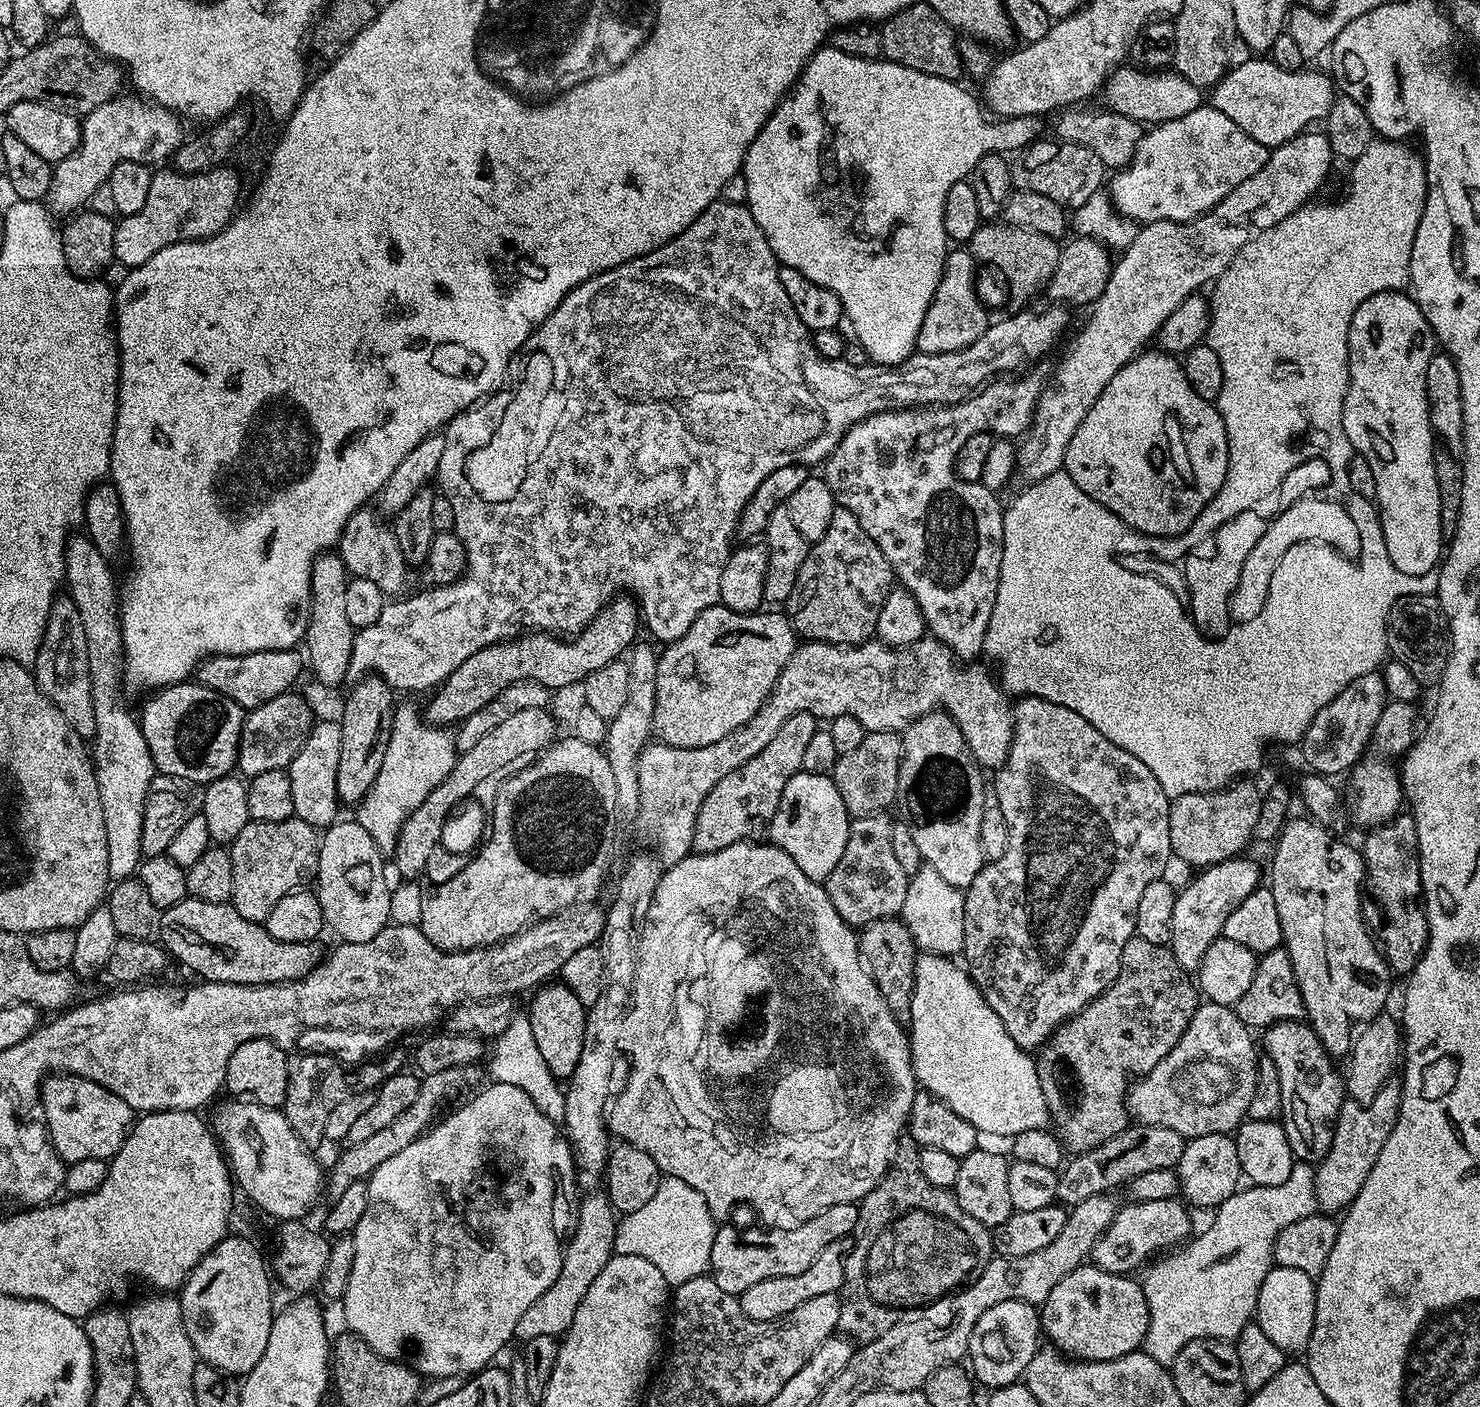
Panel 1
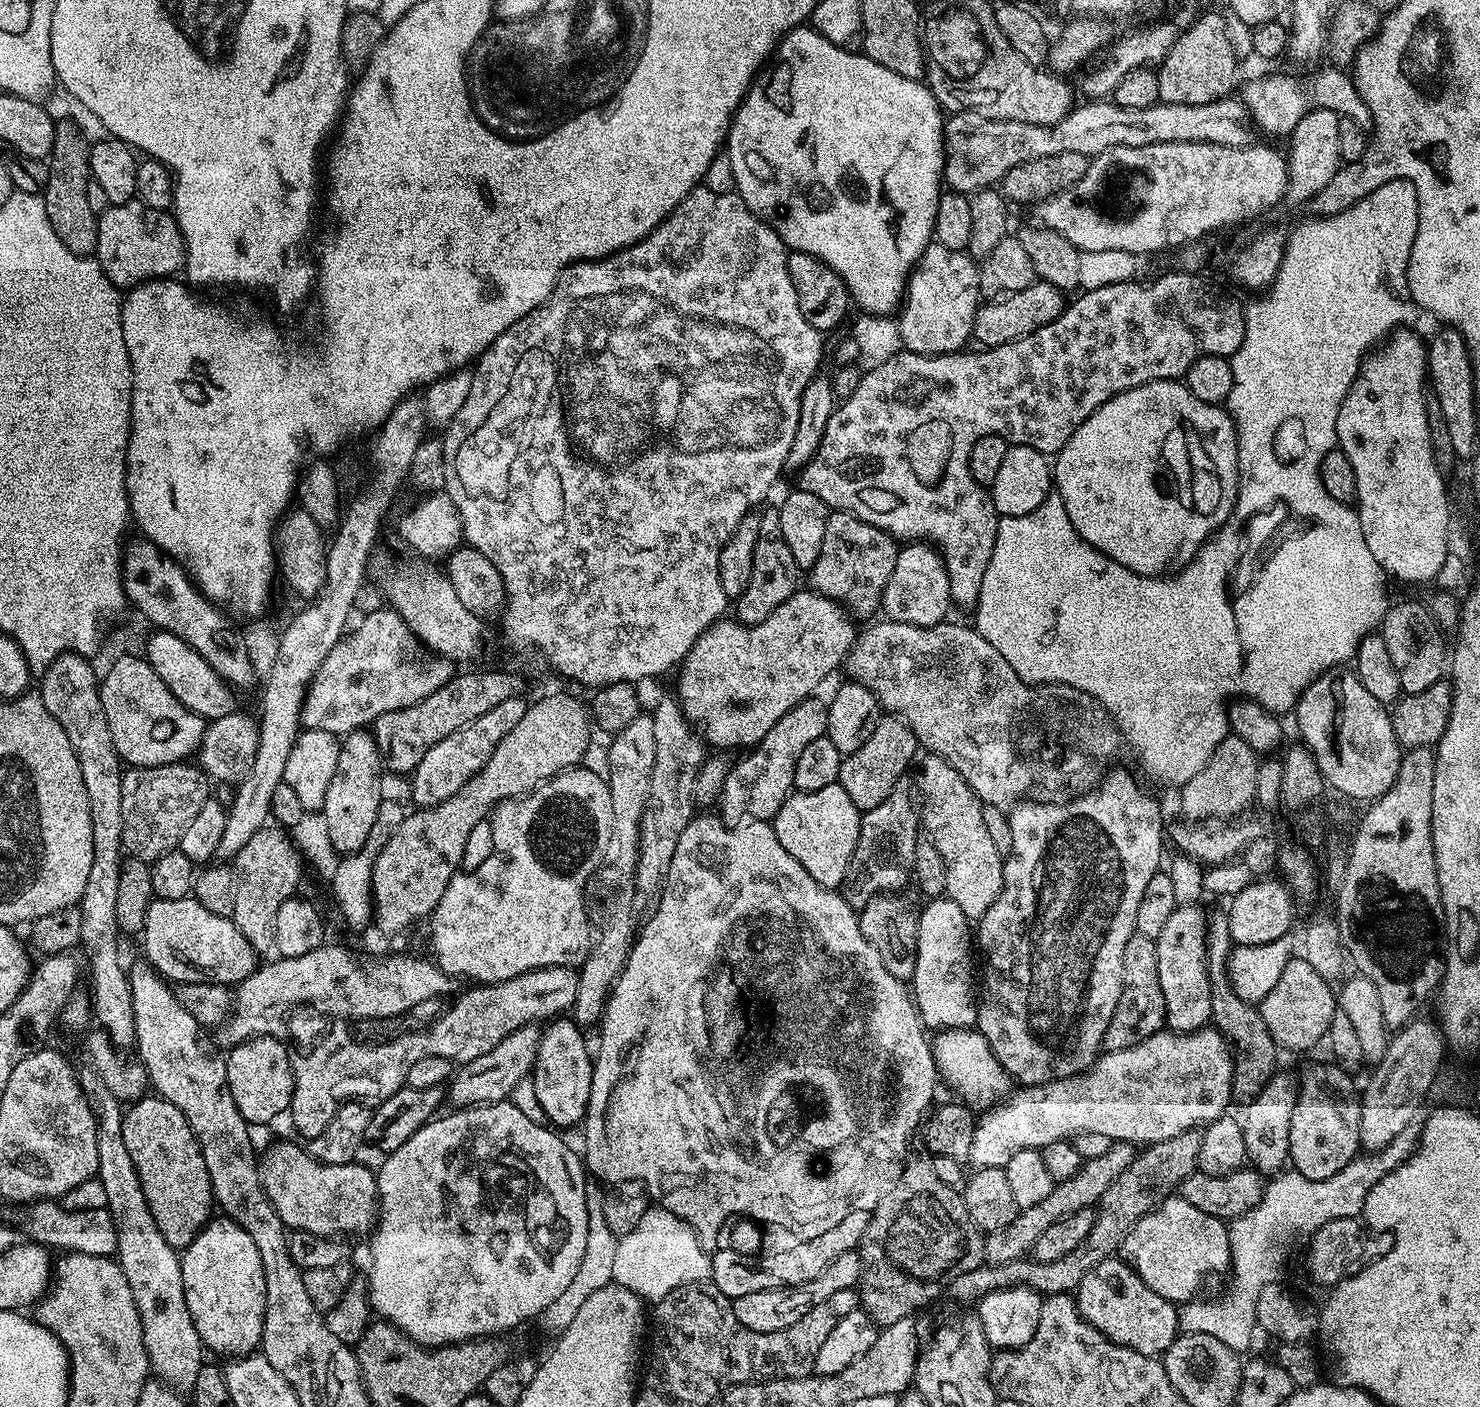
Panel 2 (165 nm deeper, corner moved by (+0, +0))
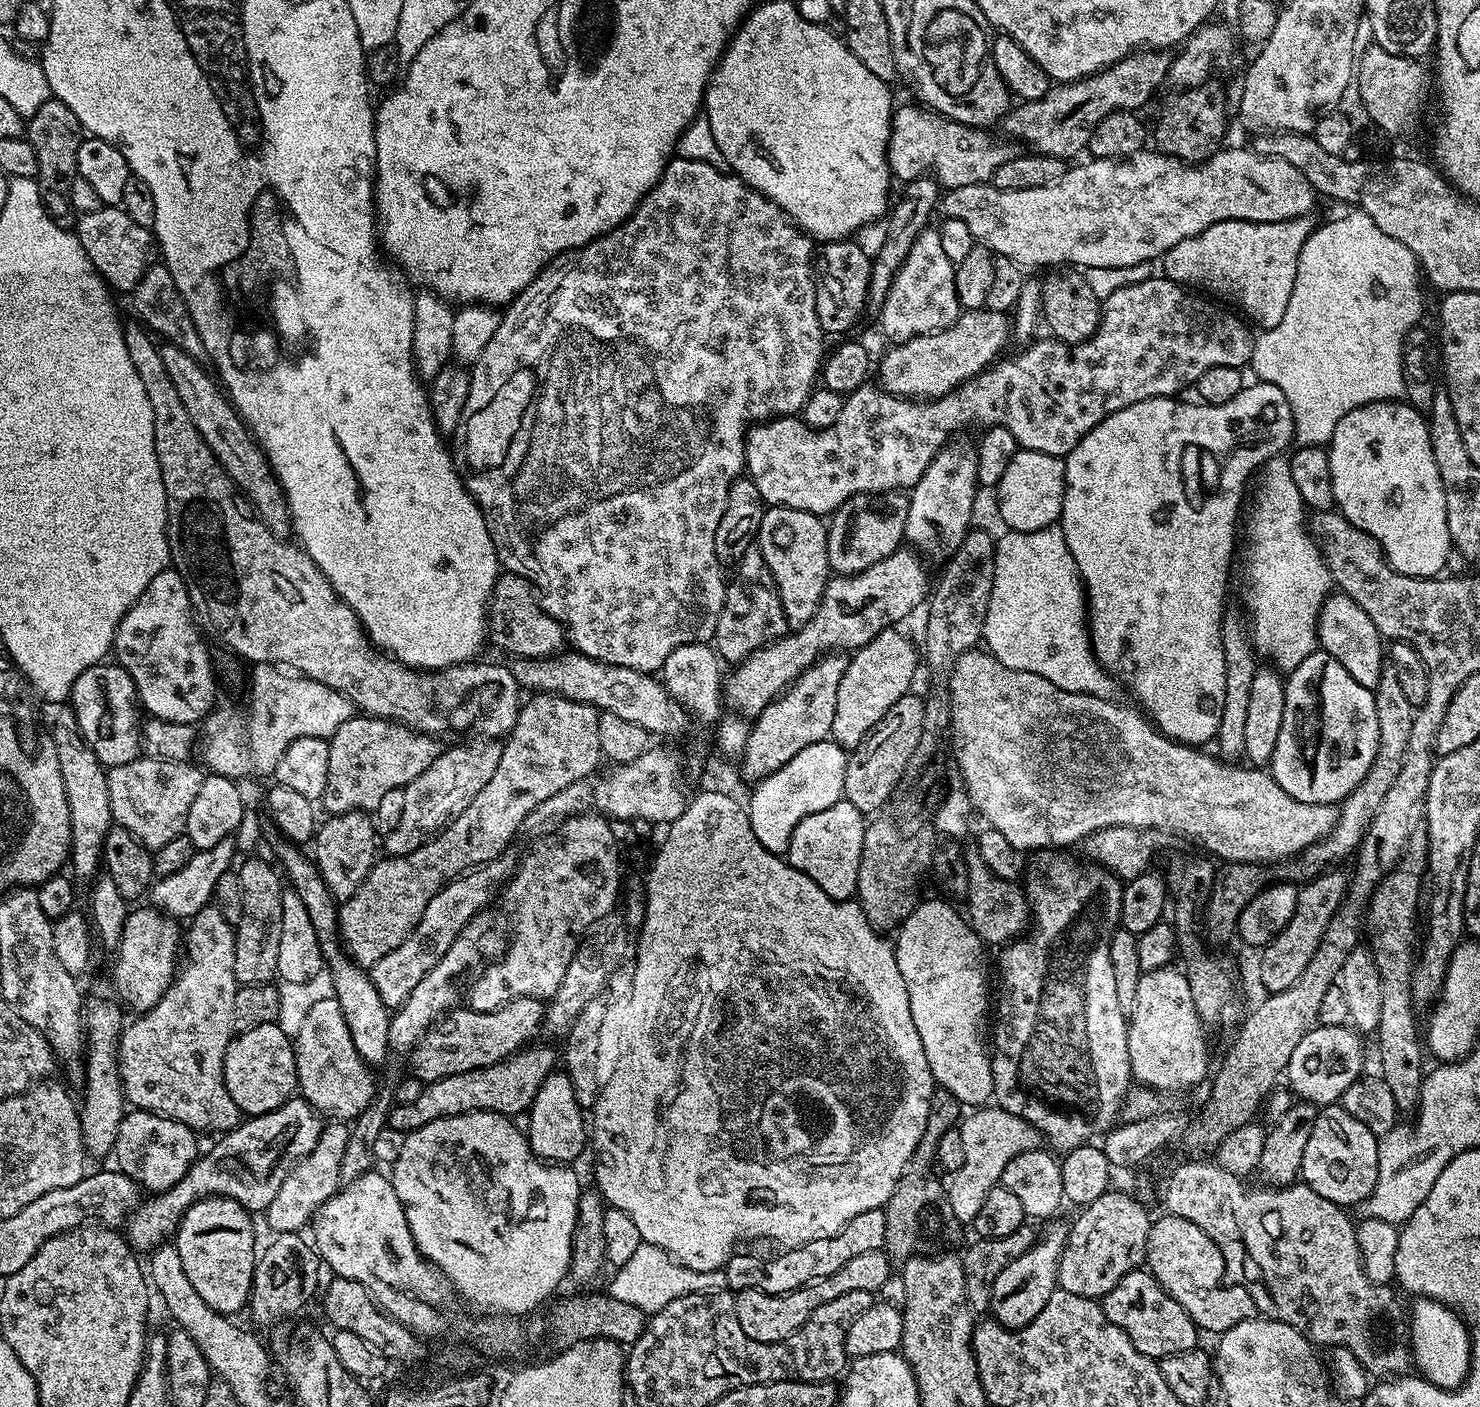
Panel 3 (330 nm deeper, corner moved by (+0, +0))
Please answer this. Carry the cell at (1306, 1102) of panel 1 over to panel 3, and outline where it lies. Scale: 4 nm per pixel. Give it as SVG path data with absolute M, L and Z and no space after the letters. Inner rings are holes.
M1339 1103L1325 1104L1316 1113L1314 1130L1302 1154L1300 1176L1322 1198L1341 1206L1359 1206L1378 1182L1378 1136Z

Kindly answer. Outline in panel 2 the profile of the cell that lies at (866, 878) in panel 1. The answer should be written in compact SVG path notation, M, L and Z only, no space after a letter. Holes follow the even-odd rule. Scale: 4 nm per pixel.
M903 790L890 793L882 806L863 813L860 817L860 833L850 858L850 866L844 875L842 895L851 908L862 909L876 896L896 894L904 883L909 883L914 846L918 835L918 808L913 797Z

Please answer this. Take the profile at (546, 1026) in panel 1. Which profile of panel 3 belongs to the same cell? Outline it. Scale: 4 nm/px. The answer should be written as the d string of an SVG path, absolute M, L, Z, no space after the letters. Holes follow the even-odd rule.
M557 1070L548 1075L546 1082L528 1112L530 1130L526 1134L532 1153L545 1162L576 1162L589 1143L590 1136L586 1131L586 1112L580 1107L574 1086L567 1071Z

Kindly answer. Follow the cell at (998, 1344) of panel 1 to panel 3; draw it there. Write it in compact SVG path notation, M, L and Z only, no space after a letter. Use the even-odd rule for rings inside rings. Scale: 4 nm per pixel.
M1056 1224L1048 1233L1041 1235L1030 1250L1022 1254L1022 1258L1014 1258L998 1278L992 1283L991 1315L1007 1328L1024 1328L1038 1314L1042 1314L1042 1306L1050 1302L1050 1294L1057 1290L1058 1266L1062 1258L1064 1243L1068 1241L1069 1225Z

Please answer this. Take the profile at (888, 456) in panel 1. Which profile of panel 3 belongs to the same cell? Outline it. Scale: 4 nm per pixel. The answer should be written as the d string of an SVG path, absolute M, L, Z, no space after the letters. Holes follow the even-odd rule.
M1153 274L1148 280L1136 282L1134 286L1122 286L1122 290L1114 290L1114 294L1110 294L1110 298L1102 301L1100 328L1092 336L1091 340L1084 340L1080 344L1067 345L1055 338L1047 338L1048 340L1037 339L1035 342L1021 347L1024 349L1017 356L1012 356L1009 360L1001 359L999 362L993 363L985 368L979 376L975 376L973 380L966 381L960 387L946 393L945 396L939 396L936 400L918 400L895 396L885 392L883 388L875 383L869 382L863 384L858 390L847 393L842 406L842 414L838 414L838 422L834 422L834 426L814 429L809 424L804 423L799 415L777 416L771 420L753 423L747 431L744 441L744 461L746 463L747 475L754 482L754 486L758 486L758 494L764 500L765 505L774 508L806 510L810 514L824 518L840 508L842 502L846 502L850 497L857 496L863 492L910 490L922 478L922 474L930 466L932 459L940 453L941 448L945 447L957 434L960 434L963 428L968 428L971 424L980 424L979 426L1001 424L1006 426L1006 430L1010 430L1010 434L1014 434L1017 445L1021 449L1029 448L1039 452L1054 452L1057 456L1063 458L1068 455L1070 450L1074 450L1074 446L1078 446L1078 442L1085 434L1090 430L1094 430L1094 426L1098 426L1098 422L1102 422L1110 414L1114 414L1126 406L1134 406L1134 402L1142 402L1155 396L1179 397L1183 393L1180 391L1187 384L1188 387L1195 385L1196 380L1202 378L1202 374L1206 374L1206 370L1210 370L1210 366L1234 366L1235 368L1243 369L1245 366L1251 365L1252 351L1256 345L1254 332L1251 332L1238 317L1231 316L1230 313L1223 312L1222 309L1215 308L1214 305L1207 304L1204 300L1200 300L1196 304L1196 300L1191 294L1193 293L1183 284L1176 284L1174 281L1168 280L1163 274Z

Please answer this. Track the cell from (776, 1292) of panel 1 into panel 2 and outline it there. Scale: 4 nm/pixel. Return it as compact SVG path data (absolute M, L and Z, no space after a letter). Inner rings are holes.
M859 1251L847 1252L834 1258L818 1278L814 1278L805 1284L799 1284L797 1288L771 1288L770 1290L758 1290L755 1294L742 1294L732 1302L734 1318L746 1326L746 1330L758 1330L759 1332L773 1332L774 1330L786 1330L786 1326L794 1326L802 1314L810 1314L818 1302L826 1302L830 1294L838 1290L850 1290L860 1283L862 1274L862 1262Z

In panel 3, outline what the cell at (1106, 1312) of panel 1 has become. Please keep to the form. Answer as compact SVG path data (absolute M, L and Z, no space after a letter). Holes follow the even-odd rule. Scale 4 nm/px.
M1137 1270L1122 1277L1118 1286L1102 1297L1102 1307L1106 1318L1125 1332L1142 1354L1163 1358L1197 1347L1196 1323L1147 1270Z

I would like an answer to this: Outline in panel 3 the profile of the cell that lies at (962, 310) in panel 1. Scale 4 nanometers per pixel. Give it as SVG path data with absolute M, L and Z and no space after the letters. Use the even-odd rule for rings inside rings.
M929 226L922 234L918 234L918 238L914 238L914 246L910 246L910 254L906 254L906 262L902 262L902 266L884 299L884 305L878 310L880 328L884 331L888 342L901 344L916 336L940 332L953 324L961 315L962 309L956 289L956 265L950 262L950 258L946 258L939 231L935 227Z

